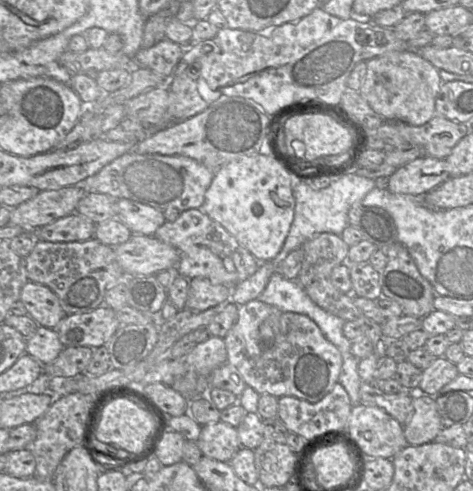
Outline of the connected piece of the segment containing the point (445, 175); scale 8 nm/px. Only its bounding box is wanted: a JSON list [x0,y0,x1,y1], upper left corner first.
[386,156,450,195]

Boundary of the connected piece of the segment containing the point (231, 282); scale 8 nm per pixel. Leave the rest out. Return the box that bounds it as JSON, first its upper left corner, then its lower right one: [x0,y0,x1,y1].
[153,208,259,287]

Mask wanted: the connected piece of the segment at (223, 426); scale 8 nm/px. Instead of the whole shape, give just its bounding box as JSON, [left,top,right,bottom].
[196,420,241,462]

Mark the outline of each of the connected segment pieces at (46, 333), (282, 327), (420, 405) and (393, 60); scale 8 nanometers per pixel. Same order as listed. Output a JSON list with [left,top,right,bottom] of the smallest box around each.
[[26,326,64,365],[223,299,342,402],[403,394,443,445],[358,50,443,126]]

